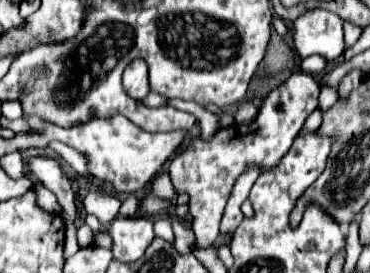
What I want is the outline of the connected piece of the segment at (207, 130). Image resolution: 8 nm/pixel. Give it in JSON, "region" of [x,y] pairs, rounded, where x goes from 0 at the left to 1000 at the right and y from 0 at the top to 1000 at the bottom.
{"region":[[[459,363],[446,388],[468,392],[522,418],[543,462],[543,498],[549,509],[568,505],[581,491],[581,476],[592,476],[597,458],[586,425],[565,403],[554,403],[543,385],[527,374],[495,370],[489,363]]]}

